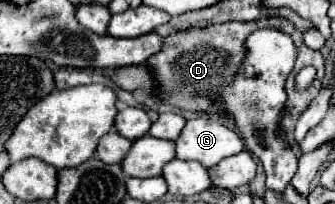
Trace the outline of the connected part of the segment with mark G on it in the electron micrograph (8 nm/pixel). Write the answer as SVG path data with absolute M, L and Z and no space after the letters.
M192 118L178 136L176 158L196 160L206 168L244 150L238 134L214 118Z

